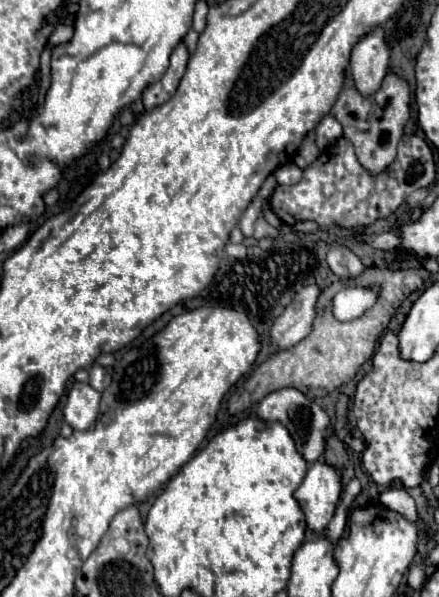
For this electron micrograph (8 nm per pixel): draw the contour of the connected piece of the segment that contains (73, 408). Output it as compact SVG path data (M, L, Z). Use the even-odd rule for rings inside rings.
M75 381L69 395L67 395L67 405L63 409L65 421L79 431L89 429L99 413L99 401L101 393L91 389L89 383L79 383Z

